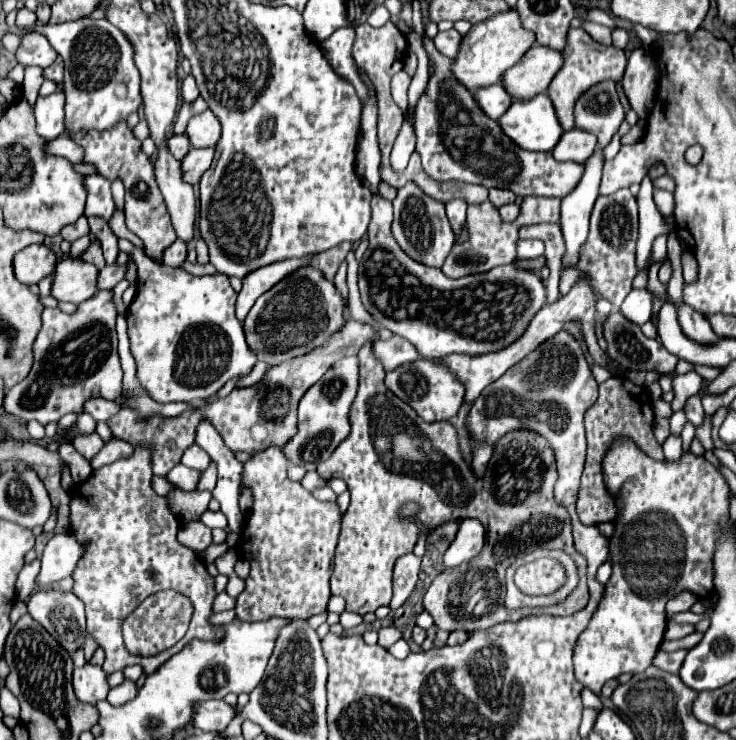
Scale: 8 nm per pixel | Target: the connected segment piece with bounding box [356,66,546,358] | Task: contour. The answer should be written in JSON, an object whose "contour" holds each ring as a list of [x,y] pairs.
{"contour":[[[356,66],[356,70],[360,72],[360,78],[364,80],[364,84],[368,84],[368,100],[364,100],[364,104],[362,104],[360,140],[358,140],[358,150],[356,150],[356,172],[372,192],[372,220],[368,226],[370,250],[364,252],[364,258],[360,260],[360,270],[358,270],[358,288],[360,288],[360,298],[362,298],[364,308],[370,312],[370,316],[380,326],[410,340],[418,348],[418,352],[426,358],[442,358],[452,352],[474,356],[474,354],[496,352],[496,350],[512,344],[514,340],[518,340],[524,334],[532,316],[546,302],[546,288],[540,282],[540,276],[536,276],[532,272],[524,272],[524,270],[520,272],[514,268],[514,264],[506,264],[506,266],[492,268],[490,272],[484,272],[484,274],[472,274],[472,276],[452,280],[452,278],[444,276],[444,272],[440,268],[420,264],[420,262],[412,260],[410,256],[406,256],[406,252],[402,252],[402,248],[396,244],[396,240],[390,232],[392,202],[378,194],[378,184],[382,182],[380,180],[380,158],[382,156],[380,156],[378,138],[376,138],[378,108],[376,108],[374,88],[372,88],[372,82],[368,80],[368,74],[364,72],[364,68]]]}

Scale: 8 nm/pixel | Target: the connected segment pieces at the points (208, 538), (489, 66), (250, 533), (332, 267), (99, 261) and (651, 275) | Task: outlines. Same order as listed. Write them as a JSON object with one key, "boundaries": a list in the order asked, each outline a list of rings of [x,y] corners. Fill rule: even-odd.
{"boundaries":[[[[188,521],[181,524],[177,540],[190,549],[194,548],[196,554],[200,554],[212,542],[212,534],[210,534],[210,528],[202,524],[202,522]]],[[[516,10],[498,12],[496,16],[490,16],[488,20],[474,24],[470,32],[462,38],[462,46],[452,66],[452,72],[468,90],[498,84],[502,82],[502,74],[510,66],[514,66],[528,52],[528,48],[532,48],[534,42],[536,38],[532,36],[532,32],[528,32],[528,28],[520,24],[520,16]]],[[[272,446],[264,452],[254,454],[244,464],[244,486],[254,490],[254,508],[244,520],[242,536],[240,536],[240,552],[242,558],[250,562],[250,576],[246,578],[244,592],[236,598],[236,616],[242,622],[258,622],[268,620],[272,616],[284,618],[310,618],[314,614],[326,612],[326,604],[331,596],[330,577],[333,571],[334,548],[340,532],[340,510],[336,502],[320,502],[312,498],[308,490],[300,486],[300,482],[290,482],[286,478],[288,460],[280,448]]],[[[350,242],[338,244],[336,248],[330,248],[326,252],[316,254],[316,258],[312,260],[312,264],[316,264],[316,268],[320,268],[328,280],[332,280],[334,274],[336,274],[336,270],[338,270],[338,266],[344,262],[344,258],[346,258],[346,254],[348,254],[350,248],[352,248]]],[[[92,240],[92,242],[90,242],[88,250],[82,254],[82,260],[96,264],[96,268],[104,268],[104,264],[106,264],[106,262],[104,262],[102,248],[100,248],[100,242],[98,242],[98,240]]],[[[657,262],[653,264],[648,273],[647,289],[655,296],[659,297],[663,303],[665,303],[667,293],[666,286],[663,285],[658,279],[658,271],[663,262]]]]}

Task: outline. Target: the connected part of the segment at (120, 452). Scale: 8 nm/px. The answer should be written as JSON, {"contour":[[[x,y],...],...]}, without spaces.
{"contour":[[[112,436],[112,438],[104,444],[104,448],[90,460],[90,464],[92,464],[94,470],[98,470],[98,468],[102,468],[102,466],[106,466],[106,464],[116,462],[116,460],[122,458],[122,456],[130,456],[132,450],[134,450],[132,444],[128,444],[126,440],[116,438],[116,436]]]}

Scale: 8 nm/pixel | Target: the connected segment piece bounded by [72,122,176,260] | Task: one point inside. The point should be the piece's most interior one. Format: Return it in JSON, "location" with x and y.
{"location":[116,153]}

